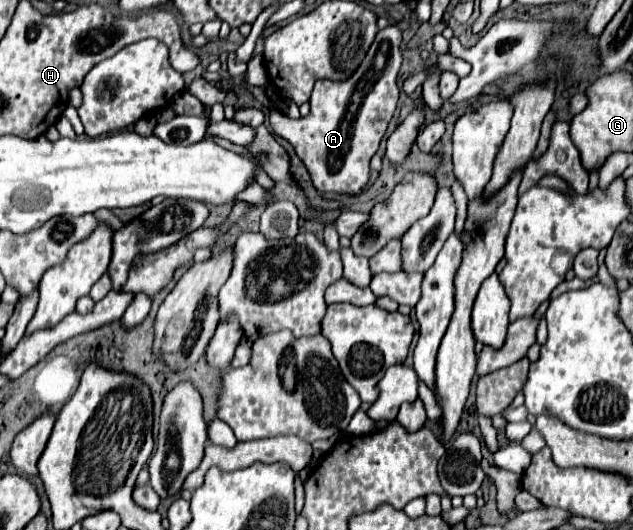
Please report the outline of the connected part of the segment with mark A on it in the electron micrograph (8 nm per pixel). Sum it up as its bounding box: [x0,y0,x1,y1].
[269,23,401,195]

